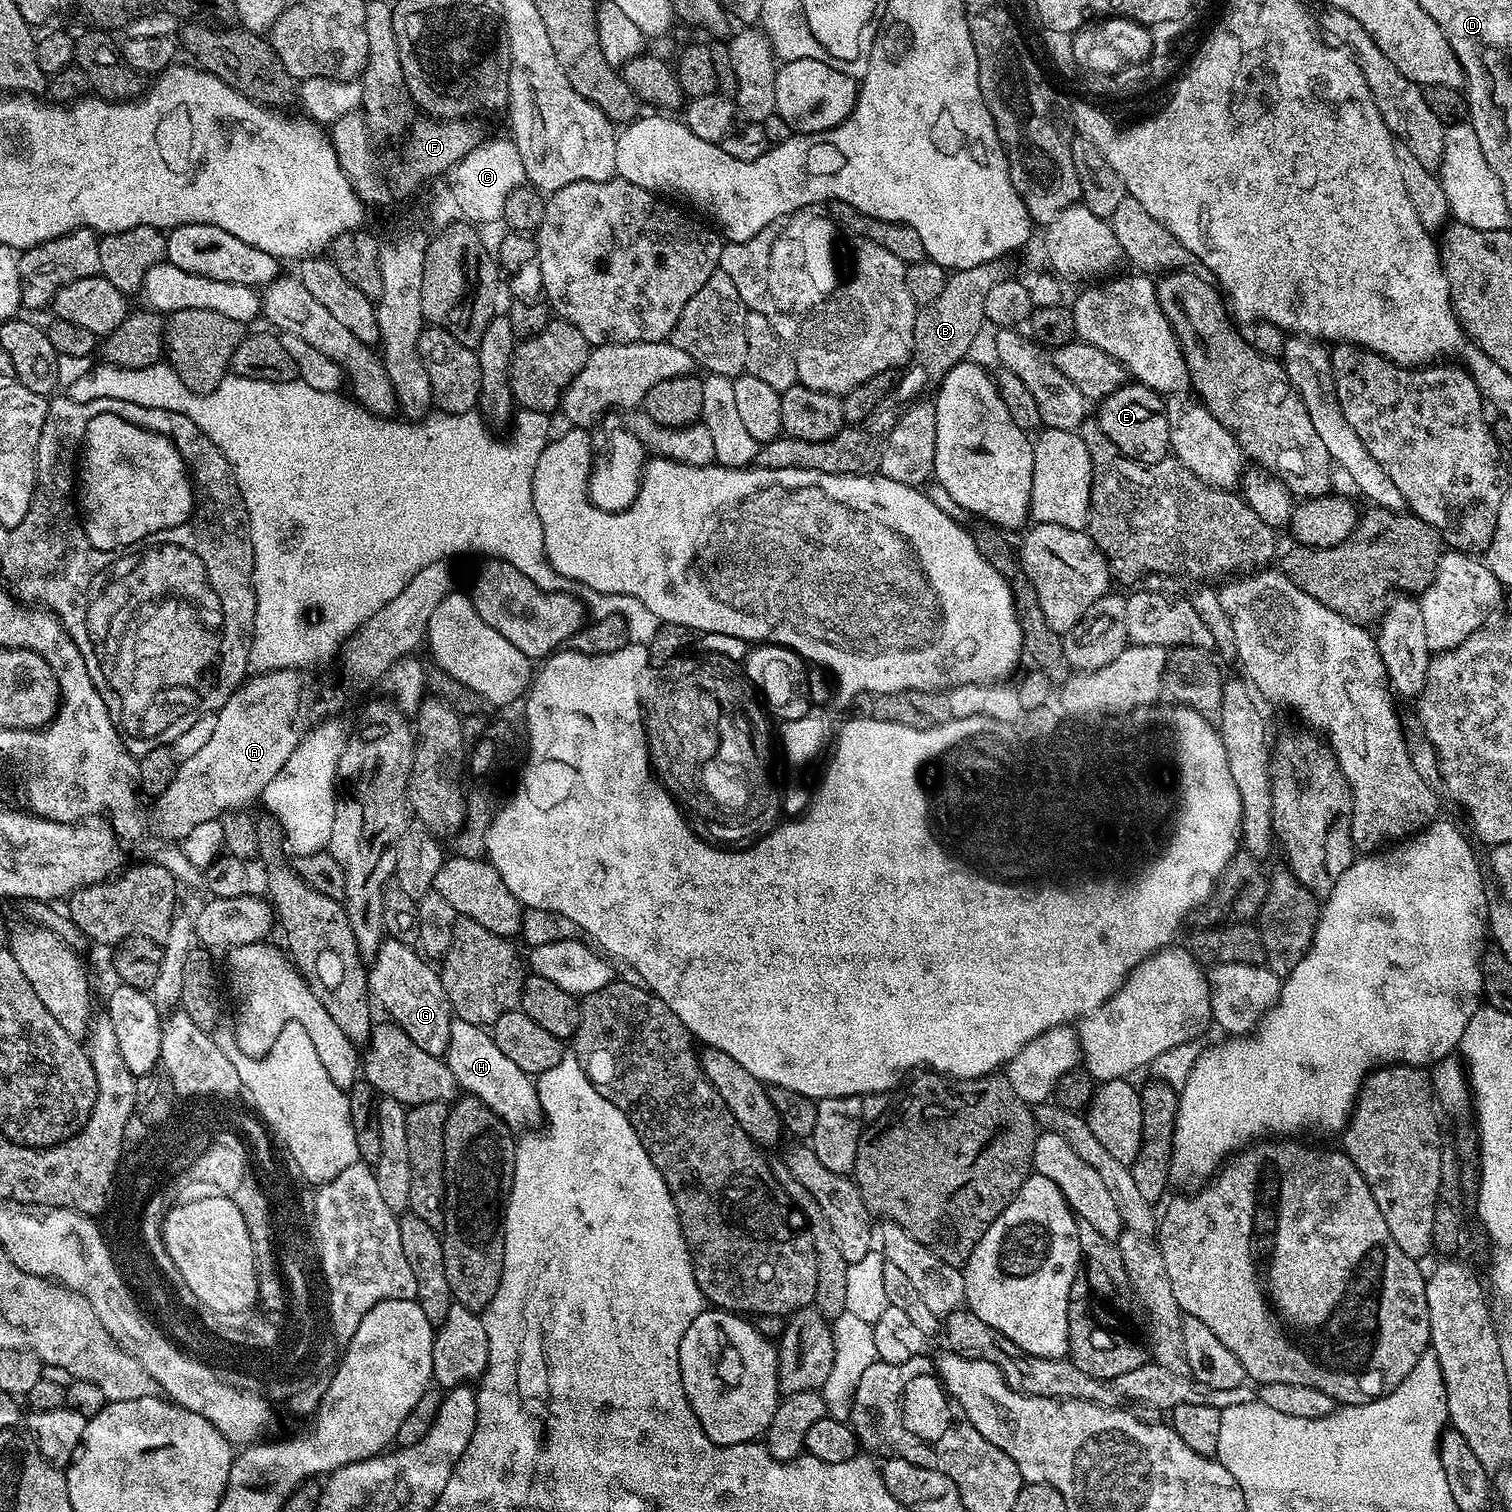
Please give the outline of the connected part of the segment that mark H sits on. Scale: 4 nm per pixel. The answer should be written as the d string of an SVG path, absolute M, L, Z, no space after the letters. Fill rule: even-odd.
M453 1019L446 1061L459 1087L467 1095L478 1097L484 1105L506 1121L509 1127L536 1128L543 1123L543 1112L533 1077L518 1070L518 1065L510 1062L510 1058L506 1058L502 1050L498 1050L491 1031L485 1030L479 1024Z

